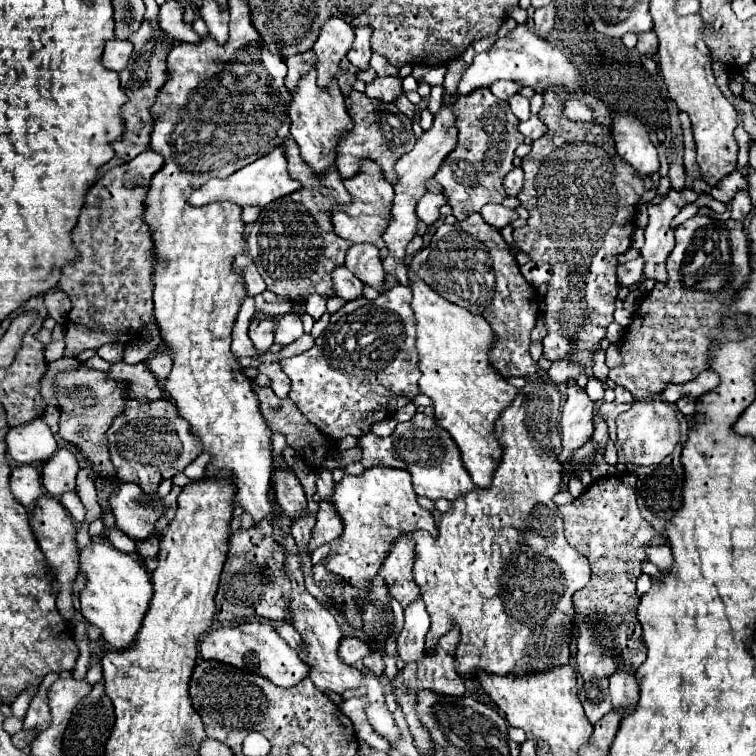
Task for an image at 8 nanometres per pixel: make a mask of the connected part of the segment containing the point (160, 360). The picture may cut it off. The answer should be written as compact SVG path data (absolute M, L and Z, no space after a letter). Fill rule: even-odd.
M155 351L153 357L147 361L147 367L155 373L155 377L159 381L167 379L167 375L171 371L171 357L169 357L169 353L167 351Z

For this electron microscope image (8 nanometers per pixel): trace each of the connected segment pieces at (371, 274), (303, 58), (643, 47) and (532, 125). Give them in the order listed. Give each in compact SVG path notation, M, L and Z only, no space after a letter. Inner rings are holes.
M371 243L353 245L347 251L345 267L351 273L355 273L365 285L369 285L377 291L385 291L385 271L383 271L379 251L375 245L371 245Z
M307 51L307 53L303 53L303 55L289 57L285 63L287 63L287 67L289 67L289 73L287 73L287 77L285 77L285 87L287 87L291 93L295 93L295 87L297 87L297 83L299 83L301 75L307 75L311 69L315 69L317 59L315 59L315 53L313 53L313 51Z
M647 31L647 33L639 35L637 51L639 51L641 55L655 57L655 51L657 51L657 35L655 35L655 31Z
M531 115L531 117L529 117L529 121L519 123L519 131L521 131L525 137L539 139L539 137L547 131L547 127L541 123L541 119L539 119L537 115Z

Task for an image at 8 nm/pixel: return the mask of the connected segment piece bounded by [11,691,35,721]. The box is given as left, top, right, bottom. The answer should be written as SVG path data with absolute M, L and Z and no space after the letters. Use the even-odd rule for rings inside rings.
M25 693L25 695L19 695L19 699L11 705L11 709L13 709L13 715L19 719L19 721L23 721L25 719L25 713L27 713L27 707L29 707L29 701L33 699L33 695L35 693Z

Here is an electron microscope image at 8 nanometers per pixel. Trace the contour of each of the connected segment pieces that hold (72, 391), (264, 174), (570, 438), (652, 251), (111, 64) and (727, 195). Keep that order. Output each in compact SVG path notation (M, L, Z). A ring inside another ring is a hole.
M79 367L75 371L65 371L57 377L57 401L61 409L61 421L59 421L59 437L75 445L83 457L87 459L89 467L97 477L105 479L117 479L115 467L109 459L107 449L107 429L111 427L113 419L123 413L127 399L127 387L123 383L117 383L115 379L109 379L107 373Z
M277 147L271 153L263 155L261 159L257 159L255 163L245 165L243 169L239 169L237 173L229 175L227 179L209 179L205 185L201 185L199 189L195 189L189 197L191 205L205 205L205 203L213 203L213 201L231 201L237 203L241 207L245 205L259 205L265 207L271 201L289 195L293 191L299 191L301 183L291 179L287 173L287 159L285 159L285 147Z
M577 383L567 385L567 401L561 411L563 451L559 455L559 461L567 461L579 447L585 445L585 441L591 439L595 431L593 407L595 403Z
M671 189L659 205L649 205L649 225L645 229L645 245L641 255L645 257L645 277L653 281L667 281L665 261L675 247L675 237L671 229L671 221L681 211L681 207L695 203L697 193L693 189L675 191Z
M119 39L107 41L105 43L105 53L103 53L103 65L107 69L121 71L127 65L127 61L129 61L131 51L133 51L131 41L119 41Z
M738 170L733 171L727 177L721 180L720 184L712 187L709 194L723 204L727 203L734 197L738 190L748 190L749 184Z

